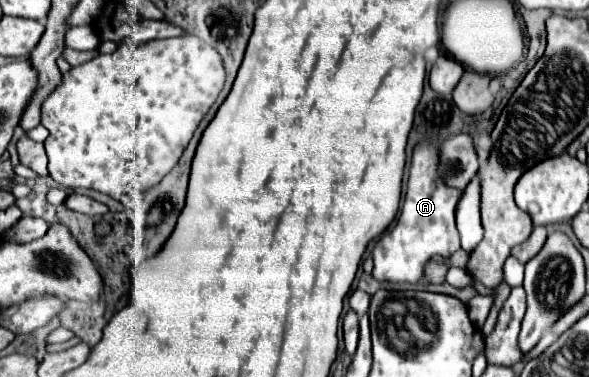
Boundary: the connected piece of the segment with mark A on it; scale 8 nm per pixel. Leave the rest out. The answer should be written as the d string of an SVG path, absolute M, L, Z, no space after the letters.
M420 142L414 148L402 214L398 216L396 226L390 230L390 234L382 236L372 250L372 276L380 282L418 282L422 278L424 264L432 256L450 258L460 248L458 230L454 224L454 210L462 192L446 188L442 180L434 176L434 164L438 164L438 152L434 152L434 148L436 146L432 142Z

